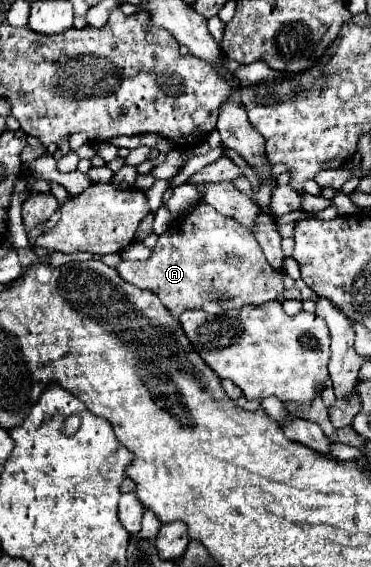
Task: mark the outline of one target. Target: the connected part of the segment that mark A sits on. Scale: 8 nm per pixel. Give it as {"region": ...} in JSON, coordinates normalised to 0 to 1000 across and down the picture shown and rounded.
{"region":[[[539,356],[534,384],[469,392],[453,409],[431,413],[399,459],[329,459],[313,480],[340,497],[420,515],[469,561],[507,543],[544,543],[561,554],[593,554],[636,547],[636,540],[712,536],[744,529],[765,515],[765,487],[722,469],[685,413],[658,406],[631,384],[604,384],[555,356]]]}

